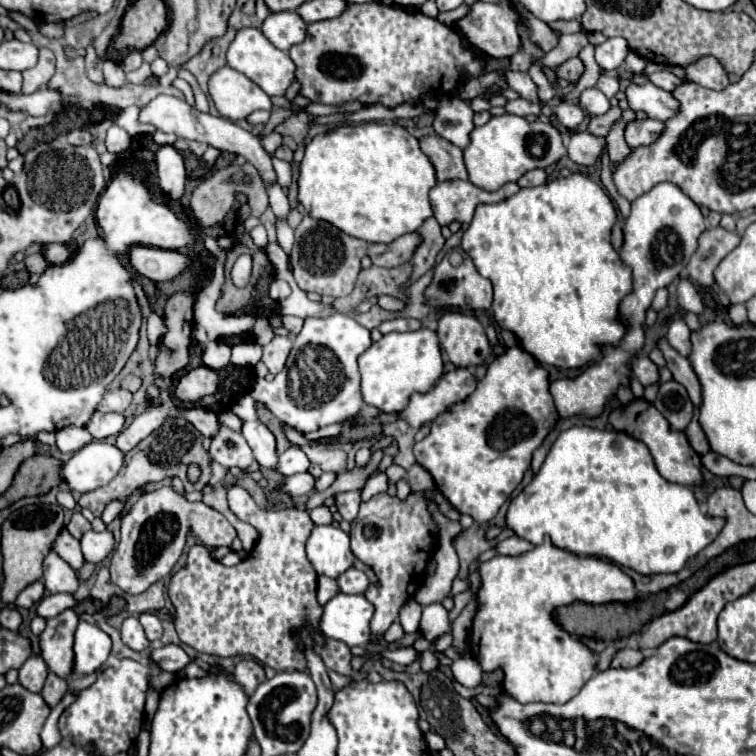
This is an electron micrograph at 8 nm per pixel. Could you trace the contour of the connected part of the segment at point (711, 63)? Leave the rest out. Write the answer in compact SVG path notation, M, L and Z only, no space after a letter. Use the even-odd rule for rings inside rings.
M712 56L698 58L696 62L684 66L684 72L686 80L702 84L712 90L724 90L730 84L730 74L724 70L724 66L720 66L720 60Z

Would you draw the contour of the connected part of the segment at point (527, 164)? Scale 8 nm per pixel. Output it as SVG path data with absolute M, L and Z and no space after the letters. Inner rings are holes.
M514 114L494 116L488 124L474 128L470 138L470 146L464 150L464 162L470 174L470 182L488 192L496 192L500 186L516 182L528 170L548 168L566 152L560 132L550 122L526 120Z

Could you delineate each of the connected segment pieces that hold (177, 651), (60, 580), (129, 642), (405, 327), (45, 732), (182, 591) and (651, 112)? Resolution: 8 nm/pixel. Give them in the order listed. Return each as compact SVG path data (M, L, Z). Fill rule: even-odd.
M168 644L168 646L162 646L162 648L160 646L152 648L152 660L162 670L172 672L172 674L184 670L192 662L192 658L180 646L176 646L176 644Z
M54 550L44 560L44 586L50 594L74 594L78 590L78 574Z
M128 616L128 618L122 622L120 634L122 634L122 642L124 642L126 646L130 646L132 650L136 650L136 652L144 652L144 650L150 648L150 640L146 638L144 628L142 628L142 624L138 622L136 616Z
M394 318L388 322L380 324L380 332L382 334L390 334L390 332L408 332L408 330L418 330L422 326L420 320L414 318Z
M66 694L66 698L50 712L50 716L48 716L48 720L46 720L46 724L44 724L44 728L42 728L42 732L40 732L40 738L42 738L42 746L44 748L52 748L56 742L60 742L60 732L58 732L58 716L60 716L60 712L64 710L64 706L68 706L70 702L74 702L74 696L72 694Z
M232 486L228 490L228 506L242 522L252 524L260 532L260 538L256 546L252 548L252 552L240 564L232 568L226 568L218 560L214 560L206 546L202 544L192 546L192 550L188 552L186 566L172 576L170 586L168 586L168 596L176 608L174 626L176 626L180 640L198 652L220 656L220 658L232 658L236 654L252 656L260 660L262 664L280 672L280 670L306 670L306 656L298 644L298 638L300 638L304 646L320 654L326 668L336 670L340 674L350 674L352 652L348 646L344 646L344 642L332 642L324 638L324 644L318 644L306 632L306 626L312 626L320 634L320 614L322 614L322 606L316 600L318 574L314 572L312 564L306 558L308 534L312 534L316 526L310 518L310 512L304 508L270 510L270 512L262 510L260 506L256 506L252 496L240 486Z
M630 84L626 88L626 98L634 112L642 110L648 114L648 118L654 120L666 122L668 118L676 116L676 110L680 110L680 102L676 102L676 98L672 98L670 92L660 90L658 86L652 84L644 84L644 86Z

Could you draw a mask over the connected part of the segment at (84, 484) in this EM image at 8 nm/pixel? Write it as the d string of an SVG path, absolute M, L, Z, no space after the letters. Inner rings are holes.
M92 440L62 468L62 478L74 492L90 492L108 484L124 464L124 452L116 444Z

